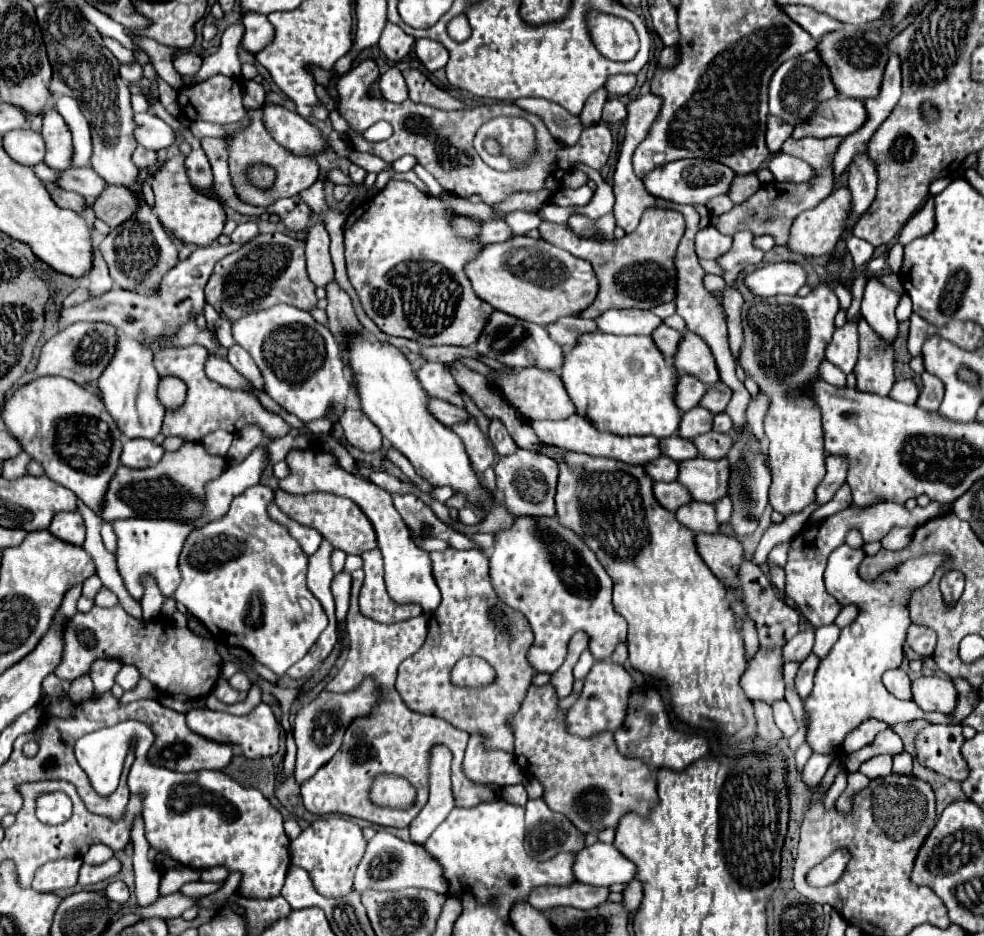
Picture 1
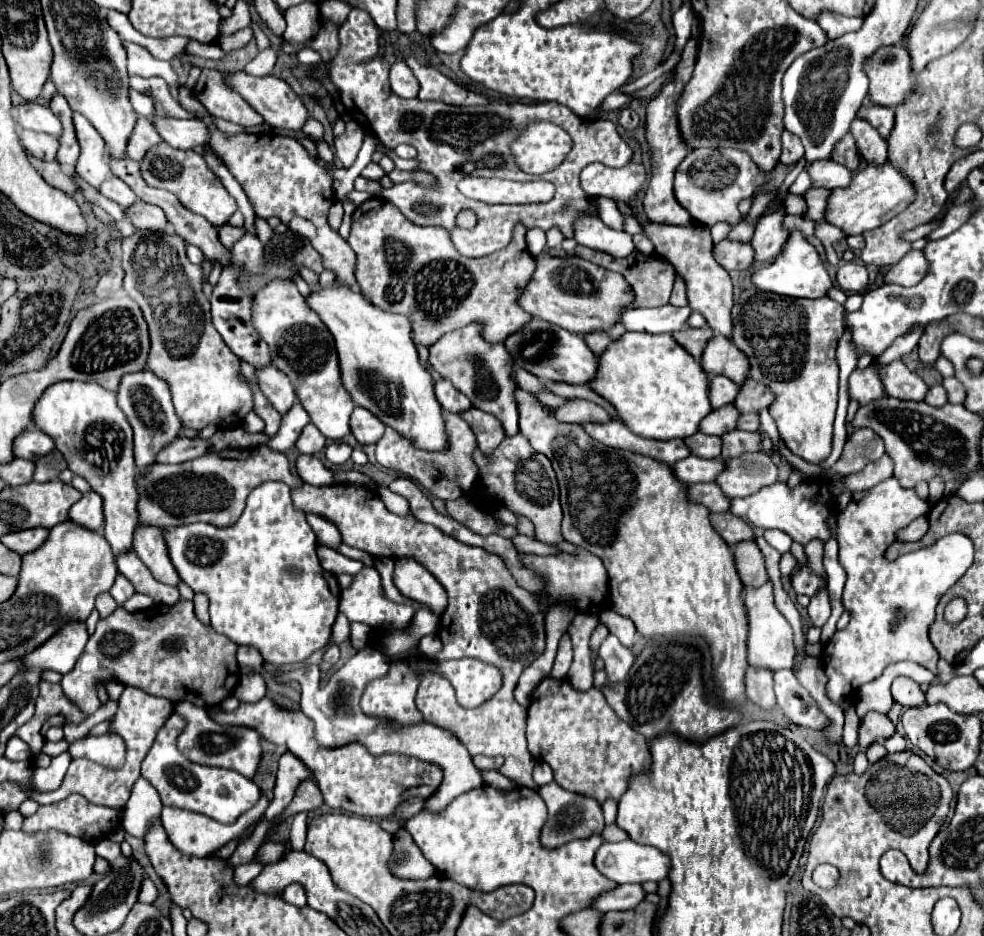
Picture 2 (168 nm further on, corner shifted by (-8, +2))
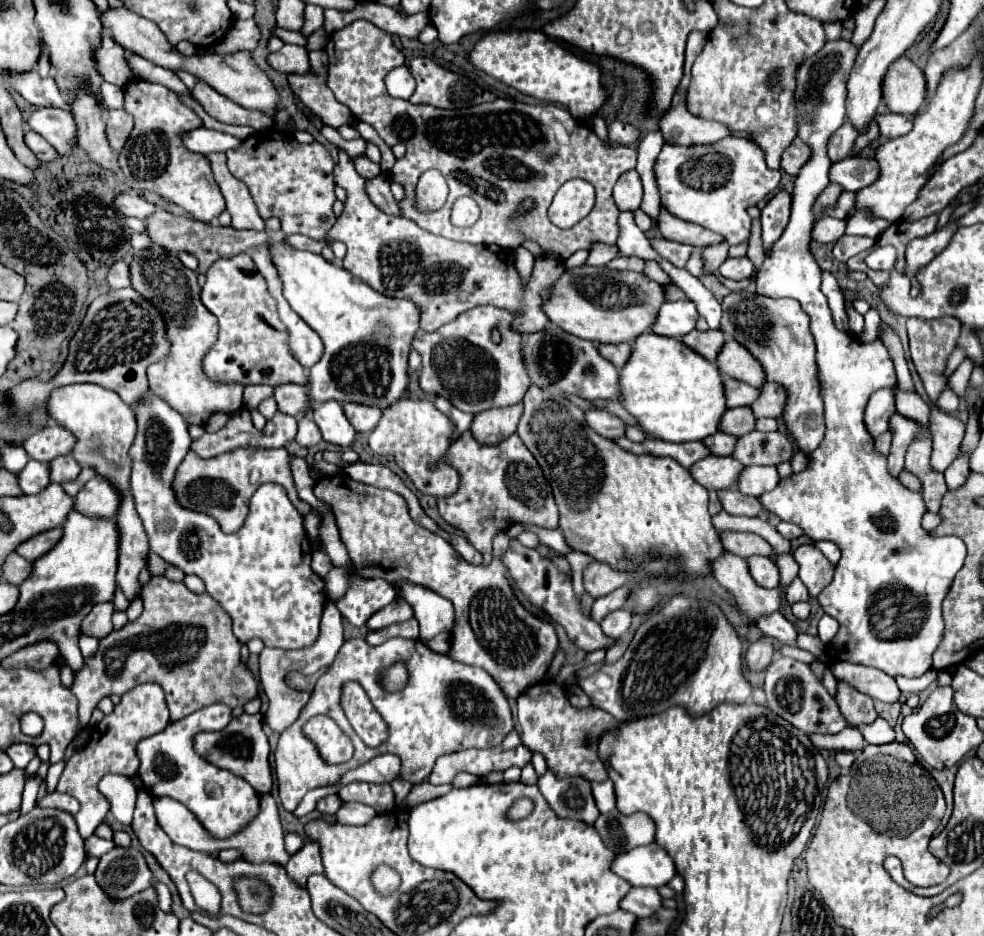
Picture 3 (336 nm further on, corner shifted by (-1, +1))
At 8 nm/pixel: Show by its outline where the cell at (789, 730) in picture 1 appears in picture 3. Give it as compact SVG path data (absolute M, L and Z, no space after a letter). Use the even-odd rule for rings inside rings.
M789 656L775 658L767 668L763 690L767 694L769 708L807 734L837 734L847 726L847 720L839 712L835 698L825 690L819 676L805 662L793 660Z

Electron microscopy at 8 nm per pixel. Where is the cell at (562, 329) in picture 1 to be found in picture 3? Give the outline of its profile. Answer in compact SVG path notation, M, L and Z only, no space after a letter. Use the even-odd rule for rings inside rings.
M611 344L611 346L597 346L601 350L601 356L613 362L617 368L623 368L625 362L631 356L631 344Z

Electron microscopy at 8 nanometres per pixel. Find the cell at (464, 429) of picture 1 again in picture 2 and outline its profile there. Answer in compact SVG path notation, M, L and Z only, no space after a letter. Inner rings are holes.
M446 413L446 425L448 425L448 437L450 437L450 447L448 453L424 453L416 447L410 445L404 437L396 435L394 429L386 429L384 437L376 443L376 461L382 467L400 471L412 479L418 479L430 493L436 497L448 501L448 499L458 499L470 491L470 485L474 485L478 477L478 465L474 463L474 451L476 451L476 437L468 423L456 415L456 413Z

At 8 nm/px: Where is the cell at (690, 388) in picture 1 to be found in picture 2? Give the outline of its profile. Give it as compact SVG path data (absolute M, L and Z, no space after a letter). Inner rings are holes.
M712 377L708 385L708 399L712 403L712 409L718 409L722 405L732 403L732 397L736 397L738 385L726 377Z

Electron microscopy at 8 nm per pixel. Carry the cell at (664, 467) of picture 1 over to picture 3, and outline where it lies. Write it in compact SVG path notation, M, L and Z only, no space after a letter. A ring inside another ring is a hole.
M709 456L697 462L697 466L691 466L691 474L707 490L733 490L743 468L745 466L733 456Z

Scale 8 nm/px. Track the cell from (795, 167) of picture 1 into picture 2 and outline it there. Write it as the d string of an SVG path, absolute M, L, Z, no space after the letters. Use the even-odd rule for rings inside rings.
M830 159L812 161L812 165L808 167L808 175L812 179L812 187L824 187L824 189L844 187L852 179L852 171Z

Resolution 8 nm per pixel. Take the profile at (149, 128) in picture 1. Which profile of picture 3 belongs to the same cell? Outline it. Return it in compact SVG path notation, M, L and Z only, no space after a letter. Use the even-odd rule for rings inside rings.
M197 128L197 130L191 130L189 134L185 134L185 146L199 154L235 150L239 144L241 144L239 138L225 134L225 132L209 130L209 128Z

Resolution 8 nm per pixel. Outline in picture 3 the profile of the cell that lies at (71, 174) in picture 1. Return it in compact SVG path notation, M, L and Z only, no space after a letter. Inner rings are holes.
M119 194L117 206L125 216L135 216L139 220L147 220L157 210L157 206L153 202L147 202L145 198L141 198L137 194Z

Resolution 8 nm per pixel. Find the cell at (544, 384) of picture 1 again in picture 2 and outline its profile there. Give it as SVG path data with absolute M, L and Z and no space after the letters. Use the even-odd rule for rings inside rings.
M568 399L564 405L554 409L558 421L580 423L580 421L608 421L610 415L596 403L586 399Z

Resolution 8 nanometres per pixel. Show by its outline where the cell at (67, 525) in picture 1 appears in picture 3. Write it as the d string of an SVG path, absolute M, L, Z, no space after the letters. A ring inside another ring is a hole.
M93 476L77 494L75 510L83 514L101 514L103 518L115 518L121 506L121 492L105 478Z

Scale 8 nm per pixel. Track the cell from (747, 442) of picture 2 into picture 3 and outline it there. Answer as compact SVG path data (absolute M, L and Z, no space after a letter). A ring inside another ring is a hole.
M751 432L745 438L739 438L737 450L733 456L745 466L751 466L757 460L759 466L777 466L789 462L795 452L795 440L785 432Z

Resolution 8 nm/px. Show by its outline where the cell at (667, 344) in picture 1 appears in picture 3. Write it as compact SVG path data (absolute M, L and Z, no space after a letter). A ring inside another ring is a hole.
M693 330L689 336L681 338L689 348L697 350L701 356L705 356L707 360L715 362L717 354L721 352L721 346L725 344L725 334L721 330L707 330L707 332L699 332Z

